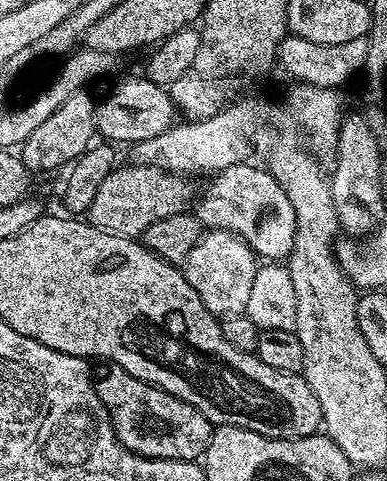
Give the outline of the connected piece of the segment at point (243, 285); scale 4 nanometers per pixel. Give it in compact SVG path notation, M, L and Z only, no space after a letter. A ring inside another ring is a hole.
M210 230L201 237L198 246L191 250L182 265L182 271L211 313L229 316L244 312L257 267L258 258L244 240L230 232Z

